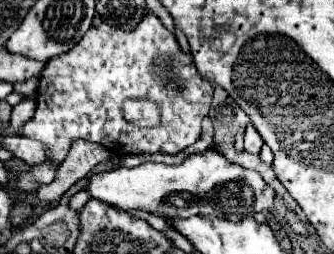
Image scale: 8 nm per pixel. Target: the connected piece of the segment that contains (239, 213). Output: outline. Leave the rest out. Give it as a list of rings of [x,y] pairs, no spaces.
[[[213,149],[189,155],[181,165],[147,161],[139,167],[117,167],[109,173],[93,175],[87,193],[125,211],[139,209],[157,213],[161,217],[181,219],[191,215],[215,215],[225,217],[227,221],[239,221],[253,217],[259,211],[271,211],[275,199],[275,191],[261,179],[257,171],[243,169]]]

